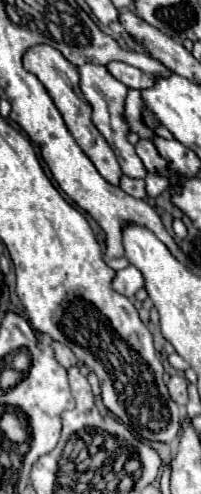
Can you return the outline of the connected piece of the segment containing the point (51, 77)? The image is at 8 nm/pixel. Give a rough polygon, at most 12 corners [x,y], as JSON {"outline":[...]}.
{"outline":[[34,45],[24,67],[46,87],[98,173],[118,185],[114,151],[90,121],[78,71],[58,49]]}

